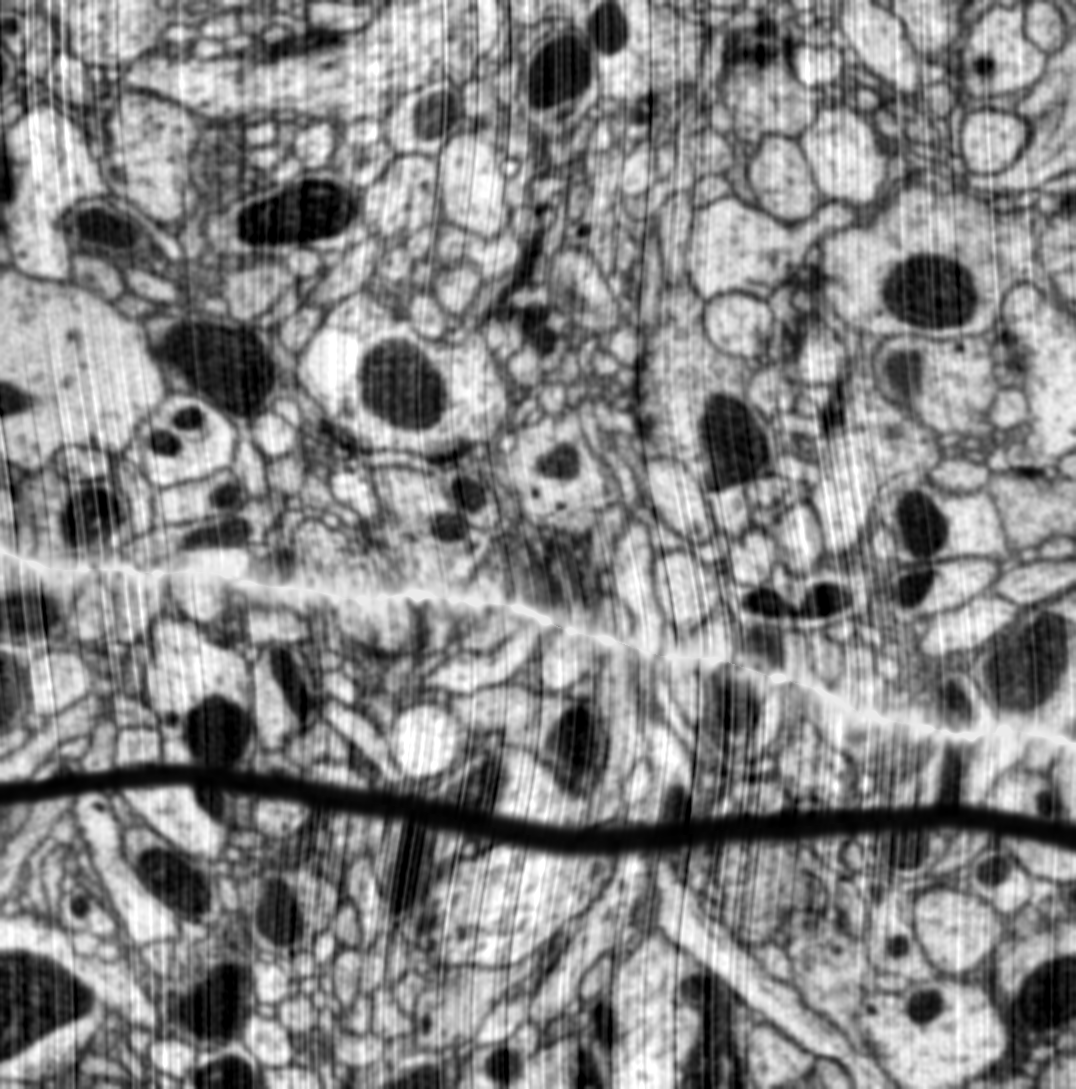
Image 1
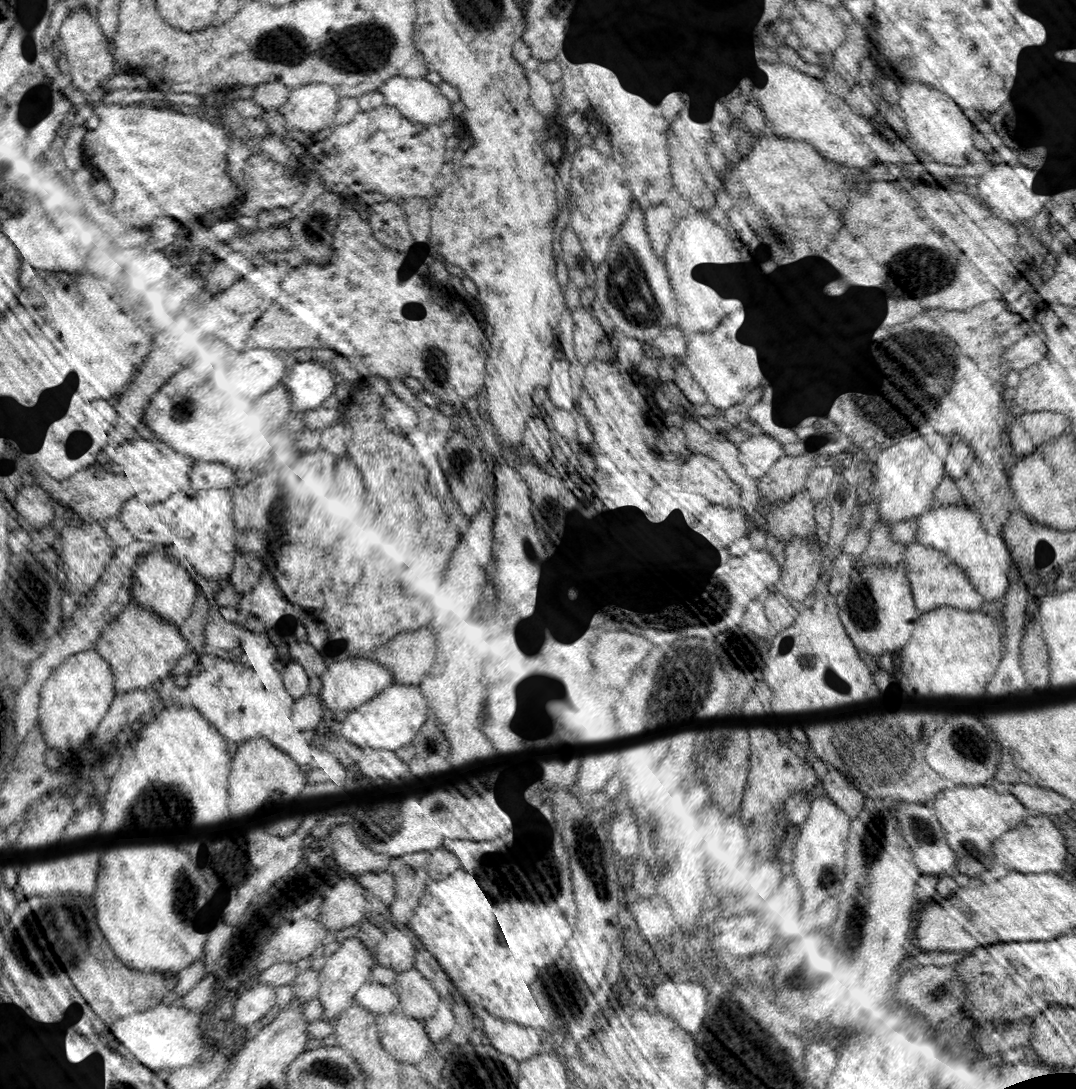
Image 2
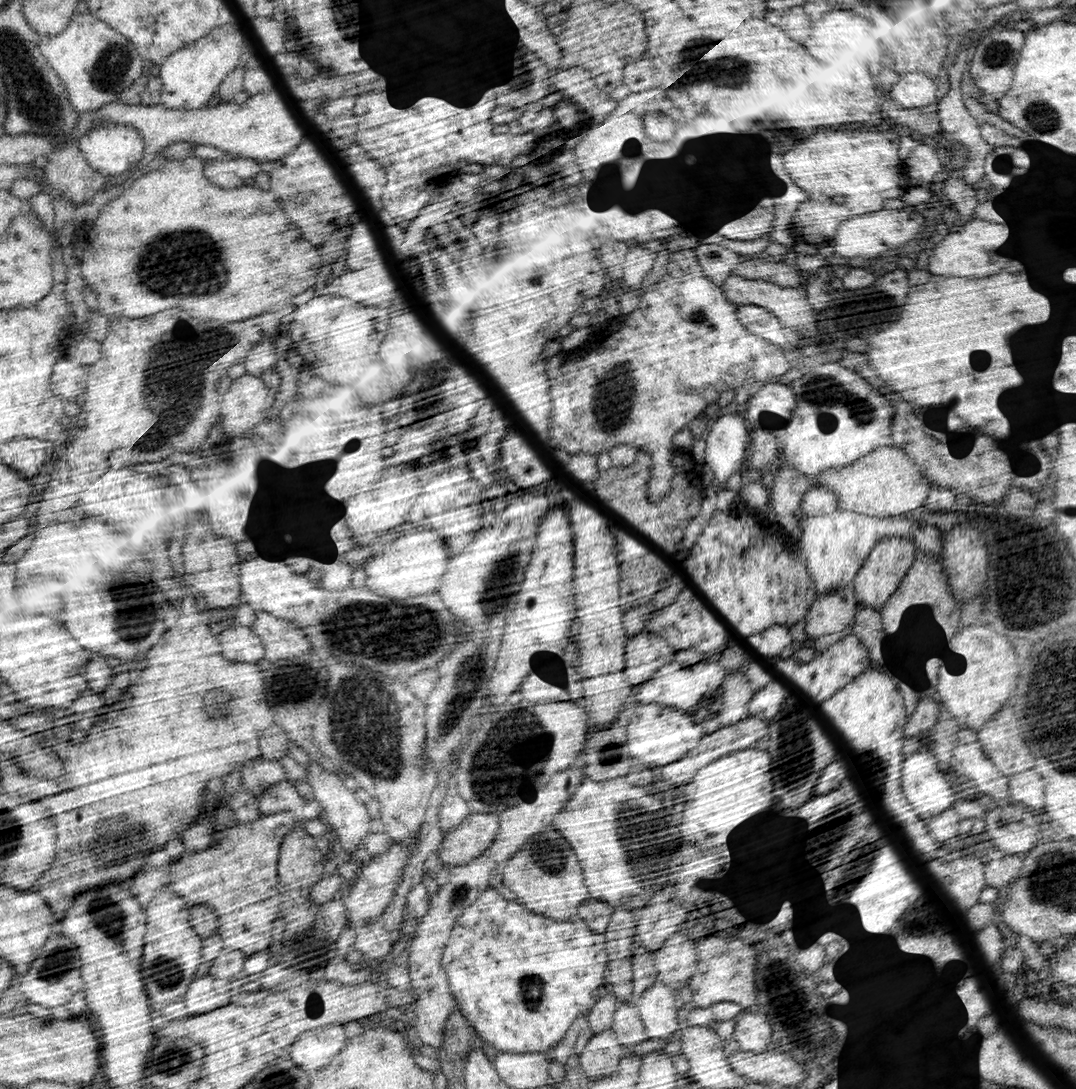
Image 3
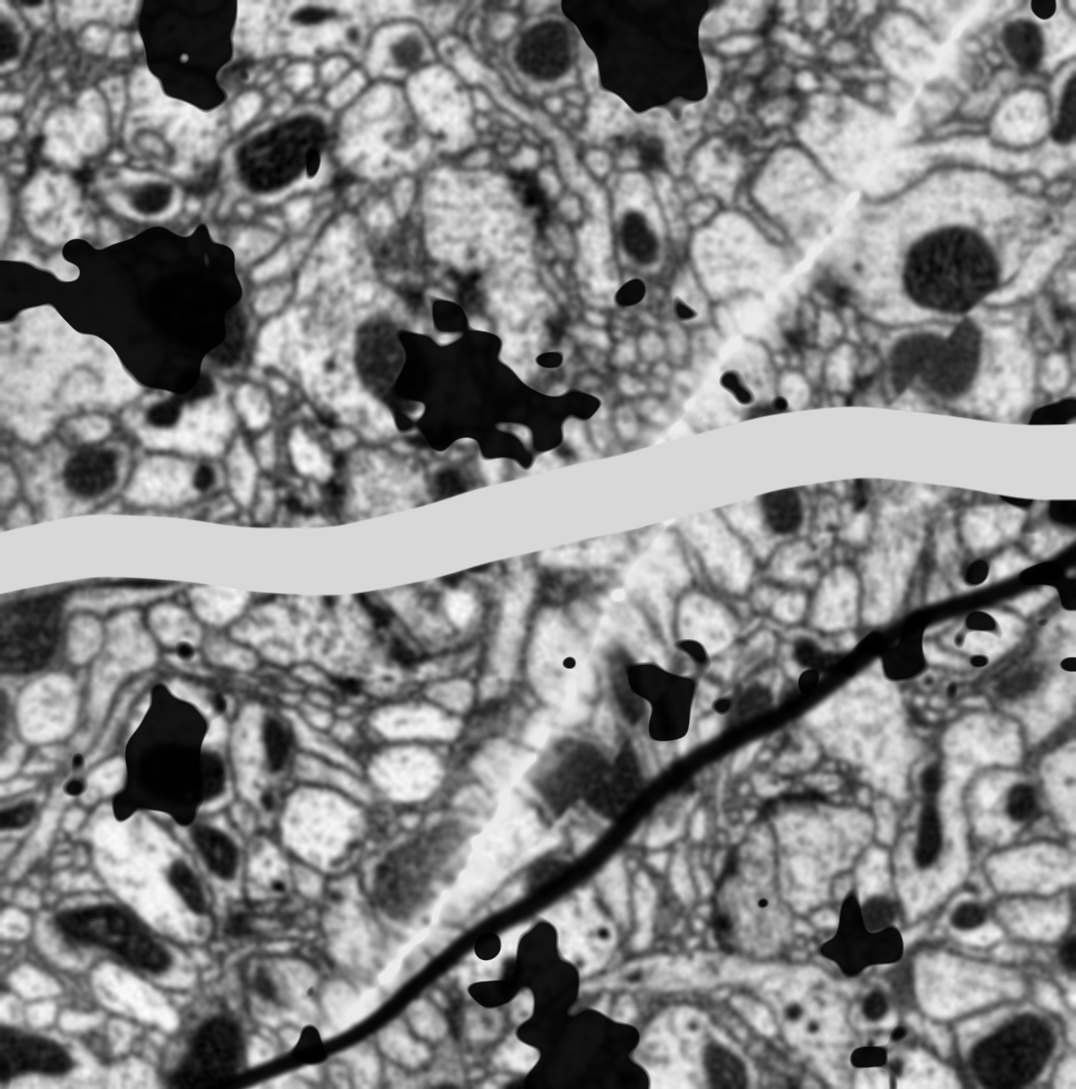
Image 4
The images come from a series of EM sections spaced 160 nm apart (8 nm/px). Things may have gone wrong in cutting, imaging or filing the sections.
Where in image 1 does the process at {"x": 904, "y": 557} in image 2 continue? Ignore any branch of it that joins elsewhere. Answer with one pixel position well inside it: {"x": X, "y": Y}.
{"x": 1028, "y": 586}

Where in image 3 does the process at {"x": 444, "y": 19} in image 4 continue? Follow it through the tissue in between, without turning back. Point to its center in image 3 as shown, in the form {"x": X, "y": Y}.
{"x": 705, "y": 40}

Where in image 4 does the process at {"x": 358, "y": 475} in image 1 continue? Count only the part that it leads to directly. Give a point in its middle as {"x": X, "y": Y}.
{"x": 308, "y": 460}

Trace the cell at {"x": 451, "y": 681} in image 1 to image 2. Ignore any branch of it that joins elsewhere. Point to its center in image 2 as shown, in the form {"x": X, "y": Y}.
{"x": 345, "y": 688}

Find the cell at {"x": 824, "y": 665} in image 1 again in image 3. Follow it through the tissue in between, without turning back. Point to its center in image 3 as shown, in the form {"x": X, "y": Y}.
{"x": 241, "y": 646}

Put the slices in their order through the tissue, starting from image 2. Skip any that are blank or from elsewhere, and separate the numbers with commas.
2, 3, 4, 1

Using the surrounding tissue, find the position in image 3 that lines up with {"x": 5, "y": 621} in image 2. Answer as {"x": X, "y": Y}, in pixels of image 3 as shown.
{"x": 1052, "y": 596}

